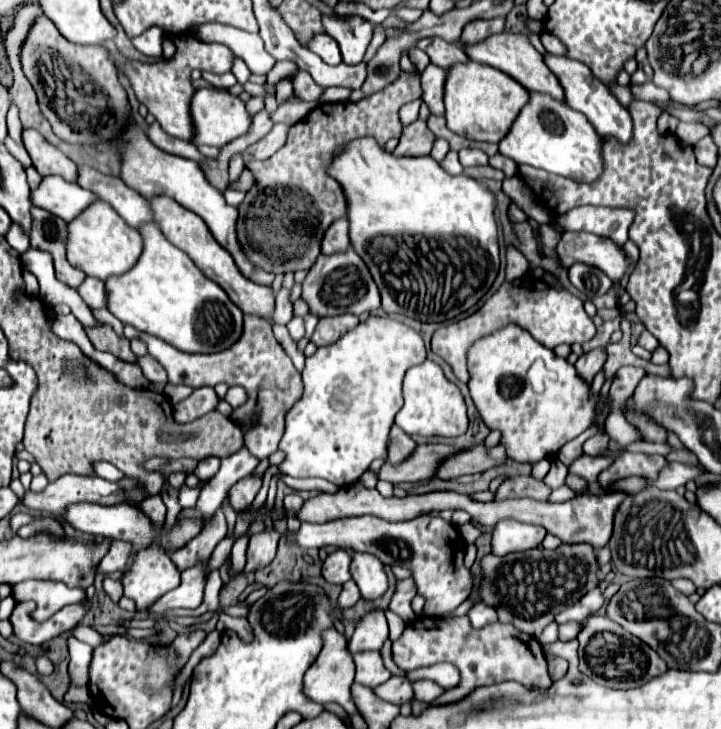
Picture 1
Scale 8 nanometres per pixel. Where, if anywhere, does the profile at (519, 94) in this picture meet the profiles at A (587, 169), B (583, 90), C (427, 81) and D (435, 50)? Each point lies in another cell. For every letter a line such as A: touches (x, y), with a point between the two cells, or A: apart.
A: touches (515, 118)
B: apart
C: touches (443, 91)
D: touches (456, 63)

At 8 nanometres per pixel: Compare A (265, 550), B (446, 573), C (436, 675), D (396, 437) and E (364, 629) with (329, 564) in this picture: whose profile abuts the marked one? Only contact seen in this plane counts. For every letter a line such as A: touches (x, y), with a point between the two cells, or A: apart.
A: apart
B: touches (345, 549)
C: apart
D: apart
E: apart

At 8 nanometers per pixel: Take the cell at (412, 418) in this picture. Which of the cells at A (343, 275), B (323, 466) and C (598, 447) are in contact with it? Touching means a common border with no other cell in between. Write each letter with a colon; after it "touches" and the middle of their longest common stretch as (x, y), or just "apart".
A: apart
B: touches (401, 387)
C: apart

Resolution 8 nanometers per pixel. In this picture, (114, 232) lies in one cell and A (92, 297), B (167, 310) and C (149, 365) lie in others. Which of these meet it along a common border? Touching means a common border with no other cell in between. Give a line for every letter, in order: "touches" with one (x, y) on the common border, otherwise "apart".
A: touches (95, 277)
B: touches (136, 261)
C: apart

